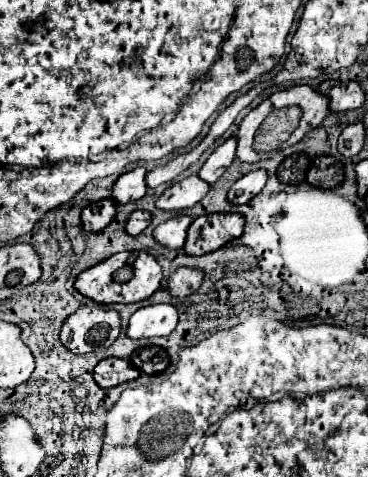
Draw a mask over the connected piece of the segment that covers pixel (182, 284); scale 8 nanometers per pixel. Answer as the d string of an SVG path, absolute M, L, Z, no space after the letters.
M180 267L168 277L168 291L172 297L178 297L178 299L188 297L202 285L202 279L204 279L202 271Z

